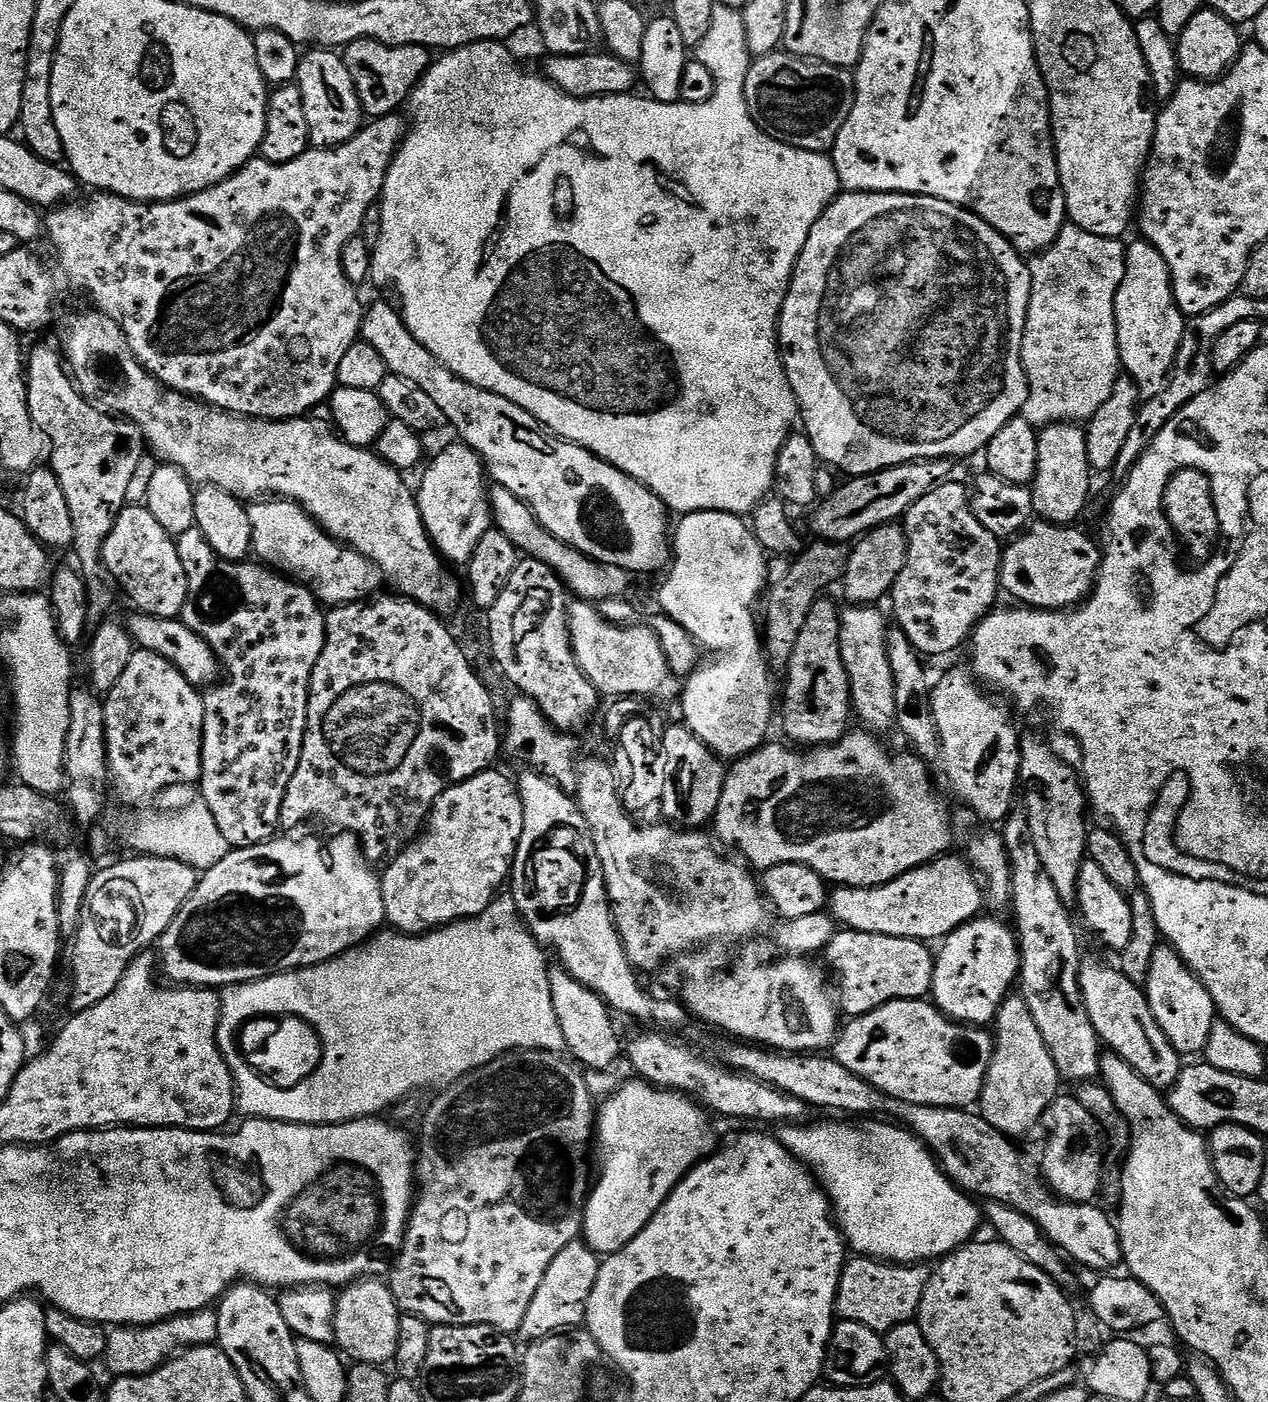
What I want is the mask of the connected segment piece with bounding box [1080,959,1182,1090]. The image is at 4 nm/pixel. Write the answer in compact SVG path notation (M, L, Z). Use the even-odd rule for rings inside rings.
M1088 959L1080 965L1080 985L1090 1022L1094 1022L1094 1030L1101 1041L1118 1053L1151 1088L1171 1090L1180 1077L1182 1057L1170 1038L1162 1034L1162 1026L1158 1026L1154 1010L1150 1010L1145 989L1130 982L1119 967L1112 965L1111 968L1108 964Z

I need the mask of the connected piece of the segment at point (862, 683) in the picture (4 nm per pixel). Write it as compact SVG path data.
M848 606L840 618L840 649L852 691L852 707L855 715L861 716L872 730L896 724L894 670L890 668L888 657L889 617L884 617L878 609L876 606Z

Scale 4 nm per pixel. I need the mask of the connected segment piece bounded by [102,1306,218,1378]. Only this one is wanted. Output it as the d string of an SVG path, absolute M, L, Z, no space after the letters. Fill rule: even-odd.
M209 1306L207 1308L198 1308L193 1312L183 1312L180 1316L171 1316L168 1320L160 1320L157 1324L112 1326L107 1329L107 1333L108 1341L106 1342L106 1350L102 1360L103 1363L108 1363L109 1370L113 1372L111 1375L116 1378L122 1376L145 1376L154 1370L158 1370L164 1364L167 1364L173 1356L189 1348L215 1345L218 1341L218 1314L215 1307Z

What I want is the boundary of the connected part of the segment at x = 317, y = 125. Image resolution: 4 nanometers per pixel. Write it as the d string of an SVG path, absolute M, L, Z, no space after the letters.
M305 51L300 57L295 83L302 90L302 106L306 106L306 122L310 122L311 147L336 149L360 132L366 113L360 105L354 78L350 78L350 70L339 51Z

